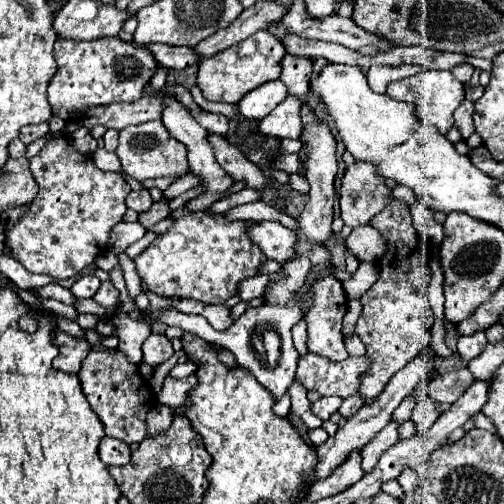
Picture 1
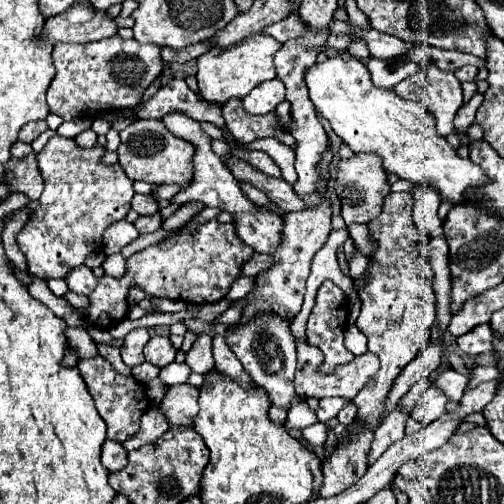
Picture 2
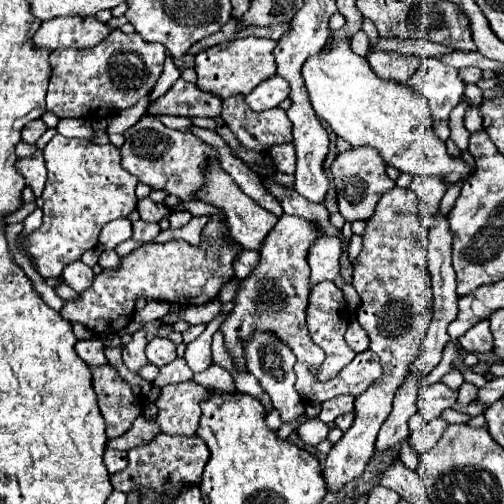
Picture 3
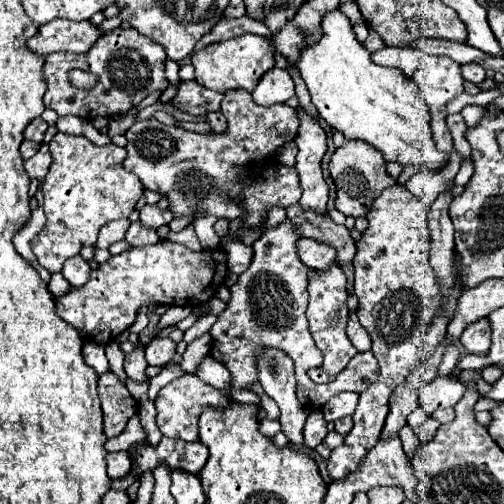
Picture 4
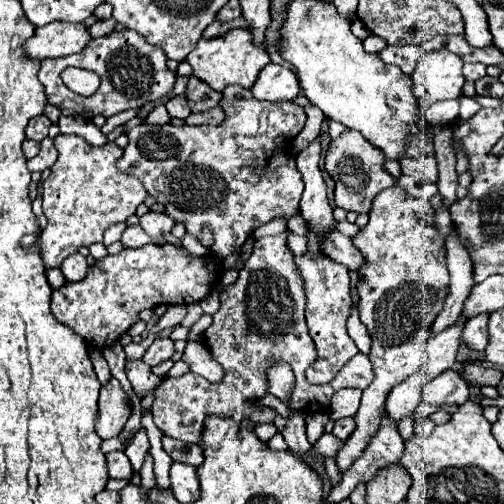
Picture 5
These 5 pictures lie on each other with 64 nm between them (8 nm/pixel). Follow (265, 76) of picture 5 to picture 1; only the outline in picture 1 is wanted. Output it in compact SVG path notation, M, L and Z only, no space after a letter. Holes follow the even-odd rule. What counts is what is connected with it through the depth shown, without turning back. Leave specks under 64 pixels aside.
M280 80L262 84L260 88L254 88L248 96L244 96L238 102L238 110L242 116L246 118L254 118L254 120L262 120L266 118L284 98L288 96L284 84Z

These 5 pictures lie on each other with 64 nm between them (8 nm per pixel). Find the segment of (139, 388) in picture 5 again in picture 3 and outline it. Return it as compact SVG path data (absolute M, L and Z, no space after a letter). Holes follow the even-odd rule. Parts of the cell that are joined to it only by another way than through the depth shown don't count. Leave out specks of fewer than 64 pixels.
M138 330L138 332L132 336L132 340L126 344L126 348L122 350L124 366L126 366L130 372L134 372L134 374L138 374L138 370L140 370L144 364L148 364L146 354L144 354L144 348L146 348L146 334L144 334L144 330Z

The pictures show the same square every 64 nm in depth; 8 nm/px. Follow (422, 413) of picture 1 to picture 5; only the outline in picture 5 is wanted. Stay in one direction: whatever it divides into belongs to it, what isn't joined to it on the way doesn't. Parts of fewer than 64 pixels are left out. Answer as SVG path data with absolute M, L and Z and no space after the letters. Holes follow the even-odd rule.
M444 370L422 390L422 400L428 404L464 404L468 398L468 384L456 370Z

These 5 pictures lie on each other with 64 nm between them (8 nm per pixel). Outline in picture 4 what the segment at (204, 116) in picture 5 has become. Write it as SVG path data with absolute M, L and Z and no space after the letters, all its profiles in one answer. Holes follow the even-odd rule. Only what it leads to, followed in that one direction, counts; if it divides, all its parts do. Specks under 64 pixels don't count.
M220 110L208 112L206 114L206 122L212 126L214 132L224 132L224 128L226 128L226 118L224 118L224 114Z

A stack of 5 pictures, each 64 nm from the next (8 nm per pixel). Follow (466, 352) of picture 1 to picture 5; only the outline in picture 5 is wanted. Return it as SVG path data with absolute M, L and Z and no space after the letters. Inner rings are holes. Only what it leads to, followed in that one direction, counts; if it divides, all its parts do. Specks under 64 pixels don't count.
M488 312L478 314L468 318L468 322L464 324L464 332L462 332L462 340L466 342L468 348L472 350L484 350L488 344Z

